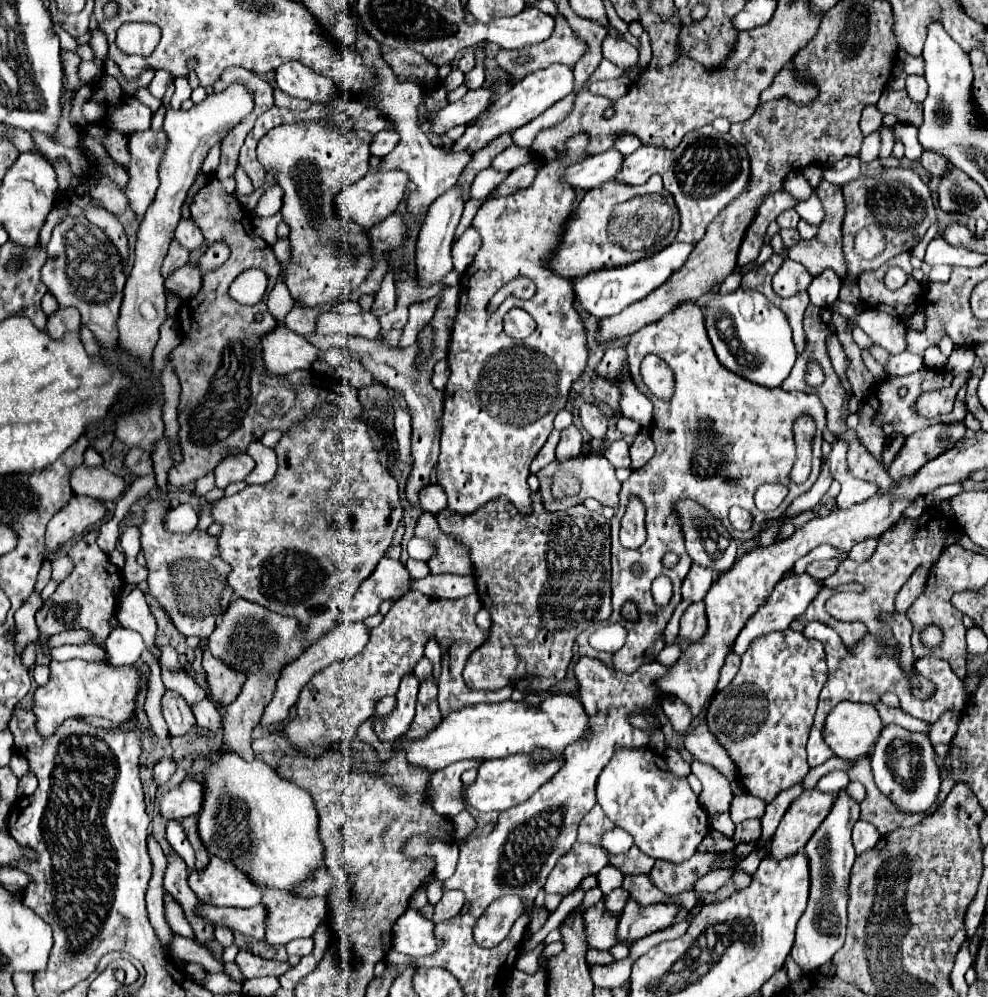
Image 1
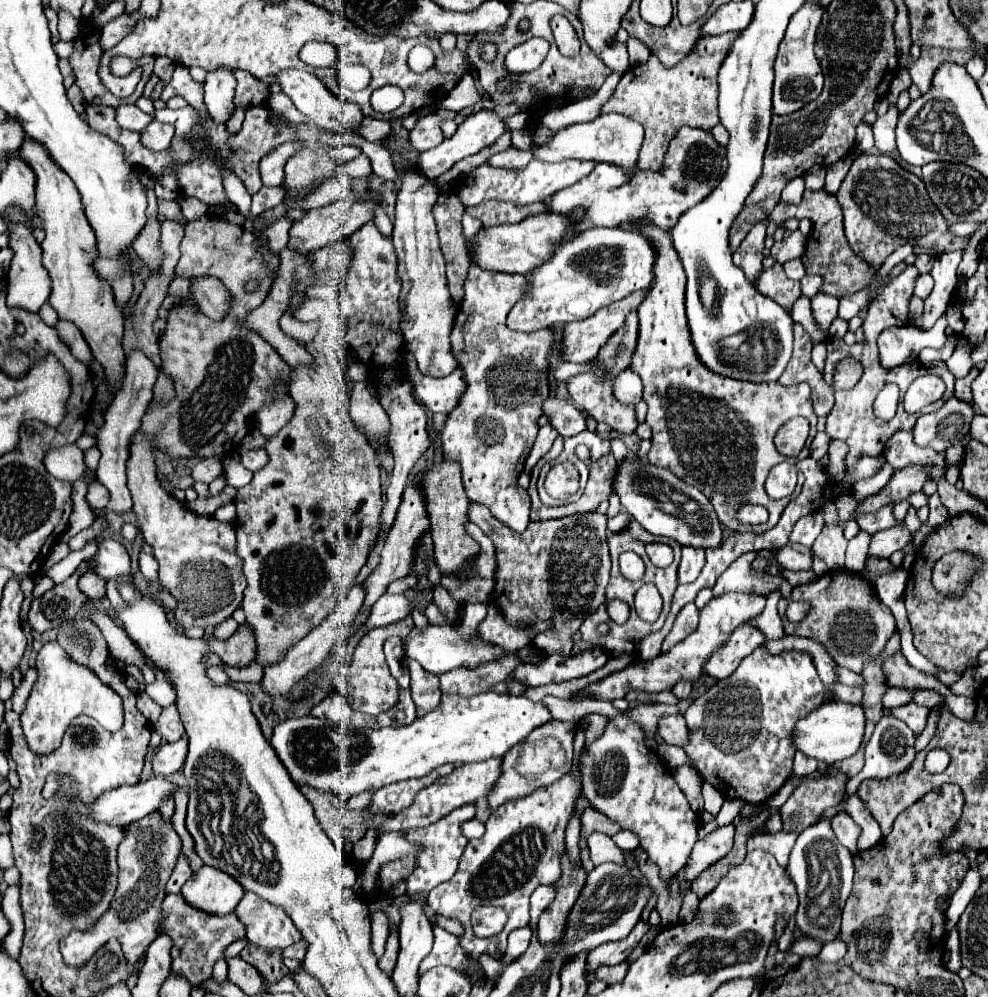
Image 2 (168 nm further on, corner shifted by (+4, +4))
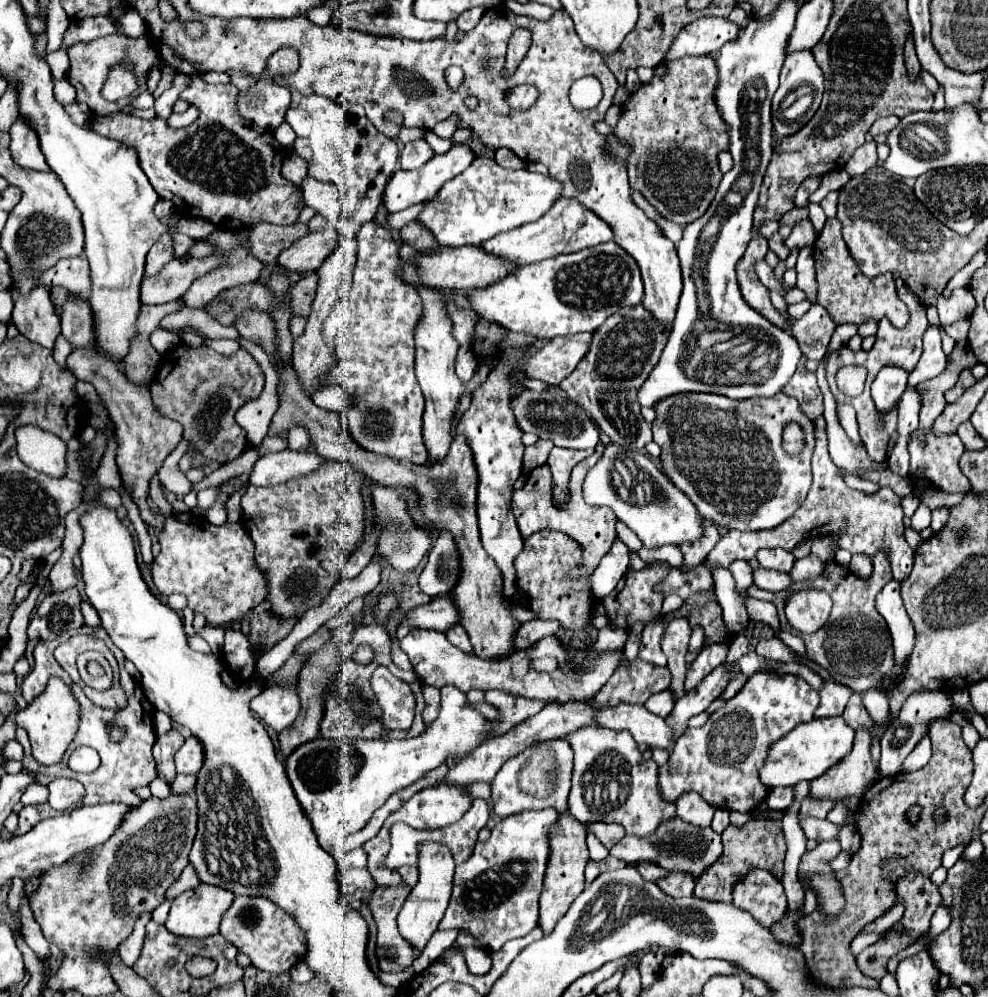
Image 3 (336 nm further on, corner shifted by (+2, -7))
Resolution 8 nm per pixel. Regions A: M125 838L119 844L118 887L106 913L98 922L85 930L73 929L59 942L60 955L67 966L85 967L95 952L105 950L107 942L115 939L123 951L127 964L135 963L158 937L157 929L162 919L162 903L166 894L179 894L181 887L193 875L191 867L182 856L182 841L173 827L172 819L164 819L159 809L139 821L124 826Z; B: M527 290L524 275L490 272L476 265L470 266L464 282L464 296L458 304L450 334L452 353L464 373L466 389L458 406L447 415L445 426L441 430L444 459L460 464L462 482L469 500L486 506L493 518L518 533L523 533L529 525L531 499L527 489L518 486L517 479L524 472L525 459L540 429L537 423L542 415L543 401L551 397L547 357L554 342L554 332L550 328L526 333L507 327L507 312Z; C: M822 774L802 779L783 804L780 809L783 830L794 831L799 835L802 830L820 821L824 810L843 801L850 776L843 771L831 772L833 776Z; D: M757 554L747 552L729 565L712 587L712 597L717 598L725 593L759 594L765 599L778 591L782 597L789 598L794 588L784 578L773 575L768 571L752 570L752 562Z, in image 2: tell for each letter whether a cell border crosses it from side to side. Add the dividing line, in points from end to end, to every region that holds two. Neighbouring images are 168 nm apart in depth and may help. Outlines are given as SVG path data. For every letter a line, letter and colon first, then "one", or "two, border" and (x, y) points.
A: two, border (181, 855), (178, 857), (165, 884), (166, 893)
B: one
C: one
D: one

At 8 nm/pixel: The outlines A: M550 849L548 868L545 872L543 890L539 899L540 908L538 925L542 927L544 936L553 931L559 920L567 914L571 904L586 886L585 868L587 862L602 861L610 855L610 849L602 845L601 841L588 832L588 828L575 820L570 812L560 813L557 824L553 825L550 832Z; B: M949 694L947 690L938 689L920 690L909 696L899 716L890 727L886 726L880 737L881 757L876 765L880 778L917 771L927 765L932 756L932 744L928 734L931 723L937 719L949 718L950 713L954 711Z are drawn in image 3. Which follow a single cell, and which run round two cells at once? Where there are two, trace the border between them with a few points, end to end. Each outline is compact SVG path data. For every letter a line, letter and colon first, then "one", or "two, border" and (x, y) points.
A: two, border (587, 831), (585, 844), (590, 859)
B: two, border (927, 732), (920, 737), (913, 750), (904, 759), (901, 765), (902, 771)

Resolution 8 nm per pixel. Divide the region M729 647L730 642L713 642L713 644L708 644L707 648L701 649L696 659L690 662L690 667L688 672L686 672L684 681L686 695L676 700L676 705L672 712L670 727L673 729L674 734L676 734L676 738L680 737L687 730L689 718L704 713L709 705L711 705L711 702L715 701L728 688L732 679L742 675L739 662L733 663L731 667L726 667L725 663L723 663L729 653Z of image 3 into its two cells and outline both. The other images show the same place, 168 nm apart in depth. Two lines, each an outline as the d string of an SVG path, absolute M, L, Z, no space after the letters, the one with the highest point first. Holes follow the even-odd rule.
M713 642L708 644L708 647L701 649L700 654L696 656L696 659L690 662L688 672L686 672L686 678L684 681L684 690L686 693L696 688L708 673L711 673L713 669L723 663L729 653L730 642Z
M739 662L733 663L731 667L726 667L725 663L721 663L711 673L708 673L697 684L696 688L676 700L672 712L672 722L670 723L676 738L687 730L689 718L704 713L711 702L715 701L728 688L732 679L740 675L742 675L742 671Z

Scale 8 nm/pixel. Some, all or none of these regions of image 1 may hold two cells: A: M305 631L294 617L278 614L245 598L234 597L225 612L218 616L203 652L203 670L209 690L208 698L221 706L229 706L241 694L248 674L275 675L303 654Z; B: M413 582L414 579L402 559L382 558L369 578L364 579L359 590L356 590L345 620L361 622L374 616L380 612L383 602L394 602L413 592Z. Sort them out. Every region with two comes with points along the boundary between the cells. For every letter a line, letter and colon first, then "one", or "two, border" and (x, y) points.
A: two, border (207, 649), (214, 657), (245, 675)
B: one

